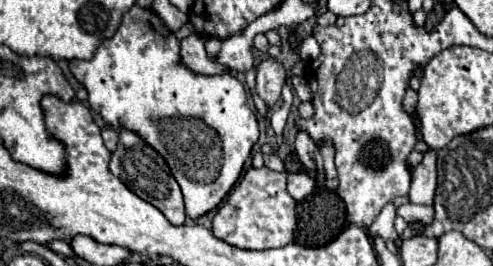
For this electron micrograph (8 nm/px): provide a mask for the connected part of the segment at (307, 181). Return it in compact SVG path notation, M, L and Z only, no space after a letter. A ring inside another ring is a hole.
M298 171L298 173L288 173L288 193L296 199L302 201L308 193L312 193L316 181L308 171Z

